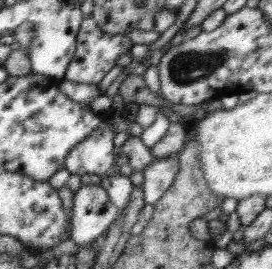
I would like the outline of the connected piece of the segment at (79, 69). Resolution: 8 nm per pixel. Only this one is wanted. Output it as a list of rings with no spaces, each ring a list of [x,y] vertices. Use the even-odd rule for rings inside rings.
[[[92,17],[85,18],[79,31],[79,45],[64,79],[79,83],[99,83],[115,61],[130,53],[132,39],[125,34],[109,35]]]

